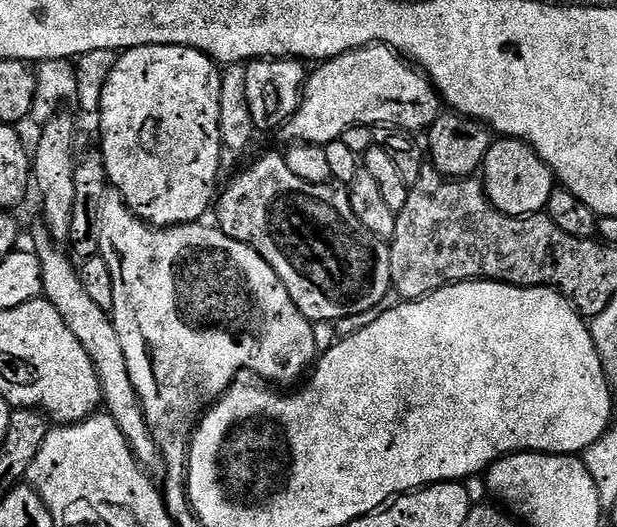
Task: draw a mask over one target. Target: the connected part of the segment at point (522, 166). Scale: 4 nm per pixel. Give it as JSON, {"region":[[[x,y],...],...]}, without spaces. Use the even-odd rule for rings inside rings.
{"region":[[[504,136],[494,140],[487,152],[483,181],[489,203],[512,218],[542,213],[548,207],[551,192],[555,189],[555,179],[548,164],[527,143]]]}

